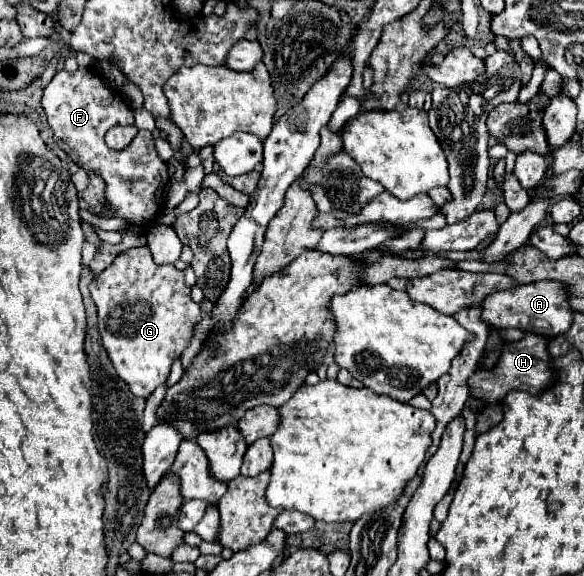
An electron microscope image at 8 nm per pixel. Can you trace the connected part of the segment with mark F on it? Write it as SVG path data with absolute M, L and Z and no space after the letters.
M80 67L76 73L62 69L46 85L42 109L46 113L48 125L54 131L54 141L58 141L58 145L70 155L74 163L78 163L82 169L96 169L106 181L104 213L108 213L108 217L122 217L134 227L142 227L148 217L156 221L164 207L168 167L160 159L152 135L148 131L140 131L122 151L112 151L106 143L98 143L104 141L104 135L110 127L134 123L134 111L126 105L118 91L108 89L100 75L92 69Z

